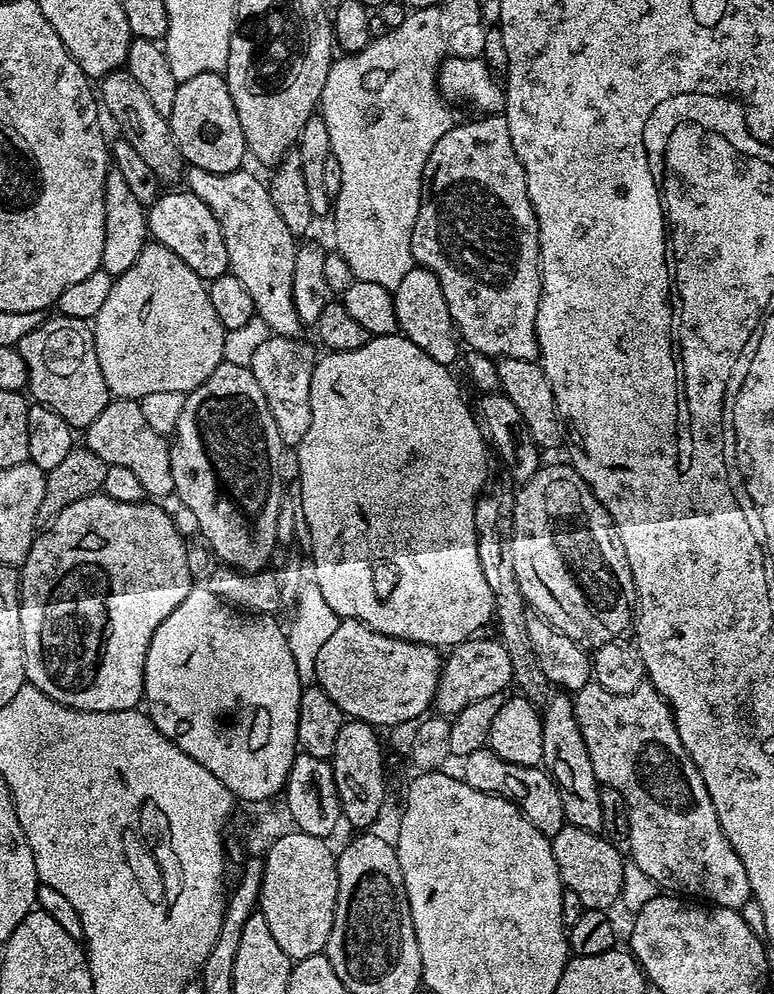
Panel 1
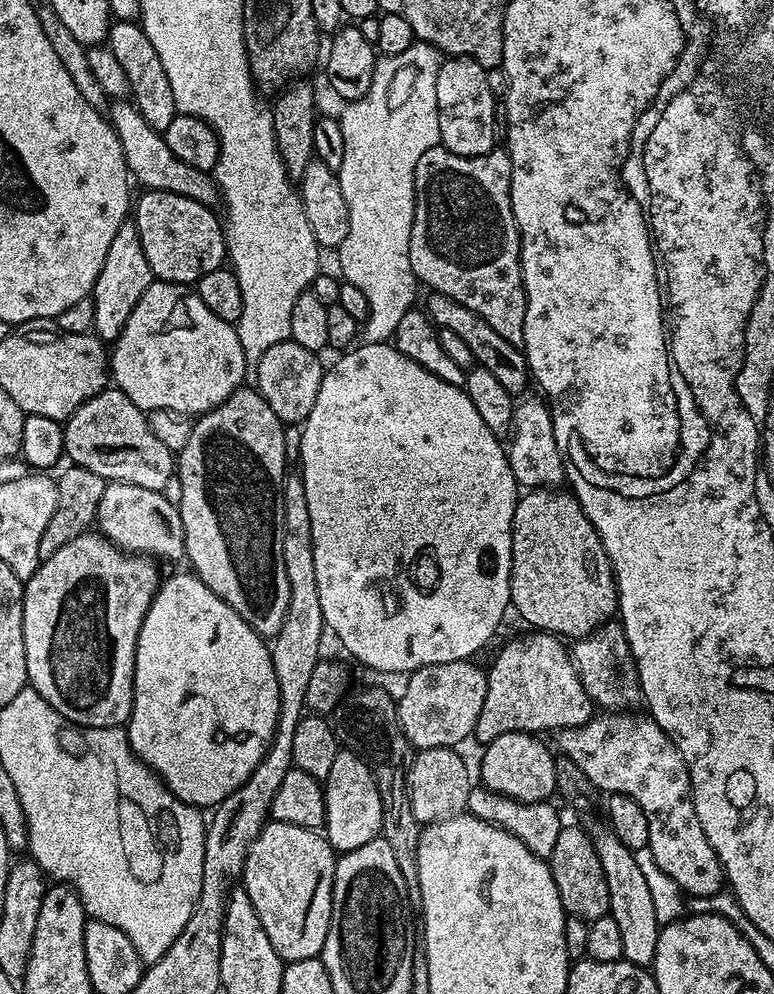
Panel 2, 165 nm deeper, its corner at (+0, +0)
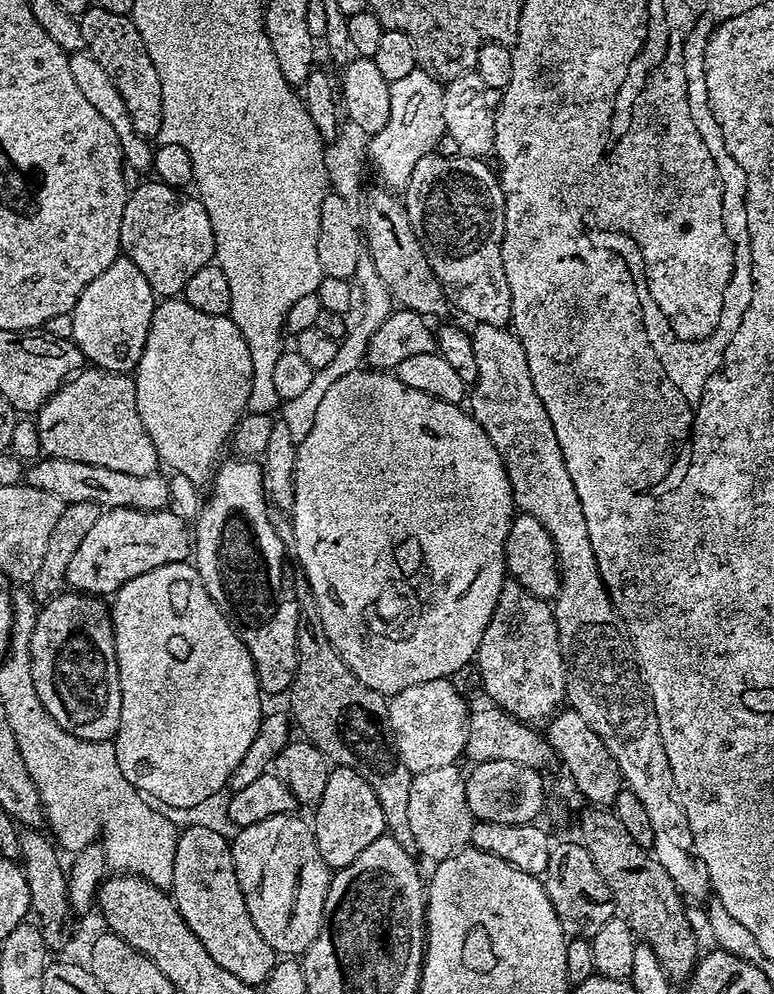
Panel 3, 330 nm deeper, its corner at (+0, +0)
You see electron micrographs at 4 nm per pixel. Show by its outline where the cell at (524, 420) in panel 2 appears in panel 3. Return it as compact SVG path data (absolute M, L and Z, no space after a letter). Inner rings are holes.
M476 324L473 329L470 335L474 358L478 358L478 378L470 388L472 417L480 423L482 430L486 430L490 442L494 442L502 458L510 482L513 505L521 513L538 518L538 522L546 526L556 547L556 563L560 566L560 589L554 601L554 611L558 642L564 659L564 695L567 703L575 712L582 714L582 719L590 725L590 730L594 730L594 734L602 738L606 750L610 750L614 762L618 762L623 783L631 792L638 794L654 829L651 851L662 870L670 874L676 888L689 905L703 905L712 892L710 874L706 870L706 862L702 862L702 858L698 858L696 853L694 834L690 834L690 822L686 818L686 810L680 804L680 797L676 795L674 774L662 746L662 734L658 730L652 696L636 662L636 653L632 651L632 642L628 639L624 622L598 570L598 558L594 558L594 546L590 546L590 530L586 530L586 514L582 514L578 490L574 490L570 470L566 470L562 446L558 446L558 434L554 434L554 426L550 426L550 414L546 414L546 406L542 406L542 398L538 398L538 390L534 390L534 378L530 378L530 362L526 362L526 350L522 350L522 342L511 327Z

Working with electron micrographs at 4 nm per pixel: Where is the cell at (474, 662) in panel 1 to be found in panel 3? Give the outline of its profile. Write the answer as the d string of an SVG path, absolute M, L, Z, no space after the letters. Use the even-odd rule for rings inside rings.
M451 679L418 682L418 686L409 686L407 690L402 690L388 700L388 726L392 729L392 741L396 744L402 762L406 762L413 774L456 764L460 760L459 756L465 755L470 707L452 683Z

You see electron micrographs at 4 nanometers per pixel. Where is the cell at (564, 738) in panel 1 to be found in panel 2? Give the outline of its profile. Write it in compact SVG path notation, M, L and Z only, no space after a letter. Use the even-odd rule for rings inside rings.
M607 823L587 825L586 831L594 842L594 850L598 850L602 871L606 873L606 887L610 890L608 911L622 933L622 957L639 968L648 968L654 962L654 950L658 950L658 934L662 925L654 915L654 901L646 877L636 861L636 853L622 846L618 834L614 834Z

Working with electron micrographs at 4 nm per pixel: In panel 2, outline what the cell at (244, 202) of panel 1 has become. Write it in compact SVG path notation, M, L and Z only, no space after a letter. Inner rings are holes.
M116 98L110 104L110 123L118 134L118 142L122 142L122 154L126 158L131 179L141 184L141 189L153 192L169 192L182 194L186 198L194 198L194 202L202 202L209 206L215 205L218 200L216 181L211 175L186 162L182 162L166 146L163 135L155 132L142 118L136 105L128 98Z

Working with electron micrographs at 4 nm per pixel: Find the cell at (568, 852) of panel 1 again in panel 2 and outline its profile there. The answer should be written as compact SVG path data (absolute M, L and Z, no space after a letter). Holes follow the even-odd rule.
M561 827L554 854L546 859L552 869L554 886L558 886L558 898L562 898L562 906L568 916L591 922L609 915L610 890L606 887L606 873L602 871L602 861L598 859L598 850L594 850L594 842L583 827Z

